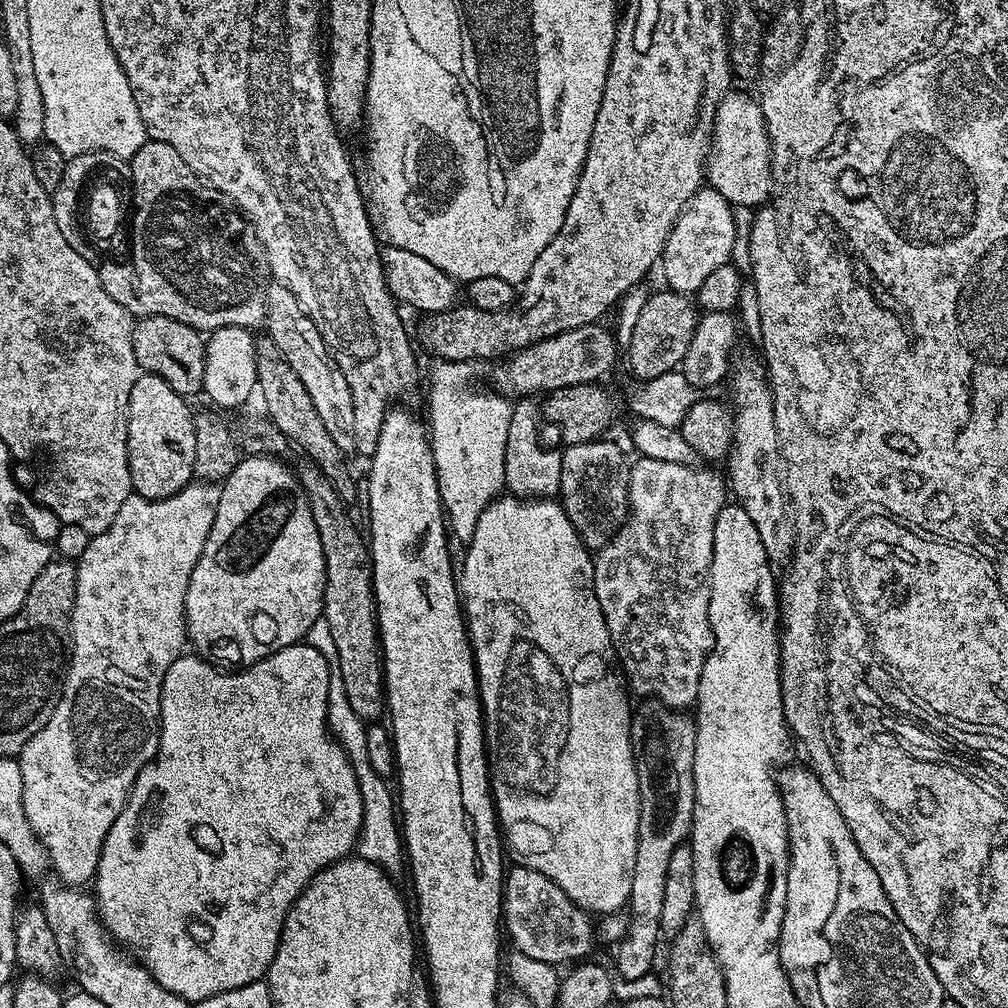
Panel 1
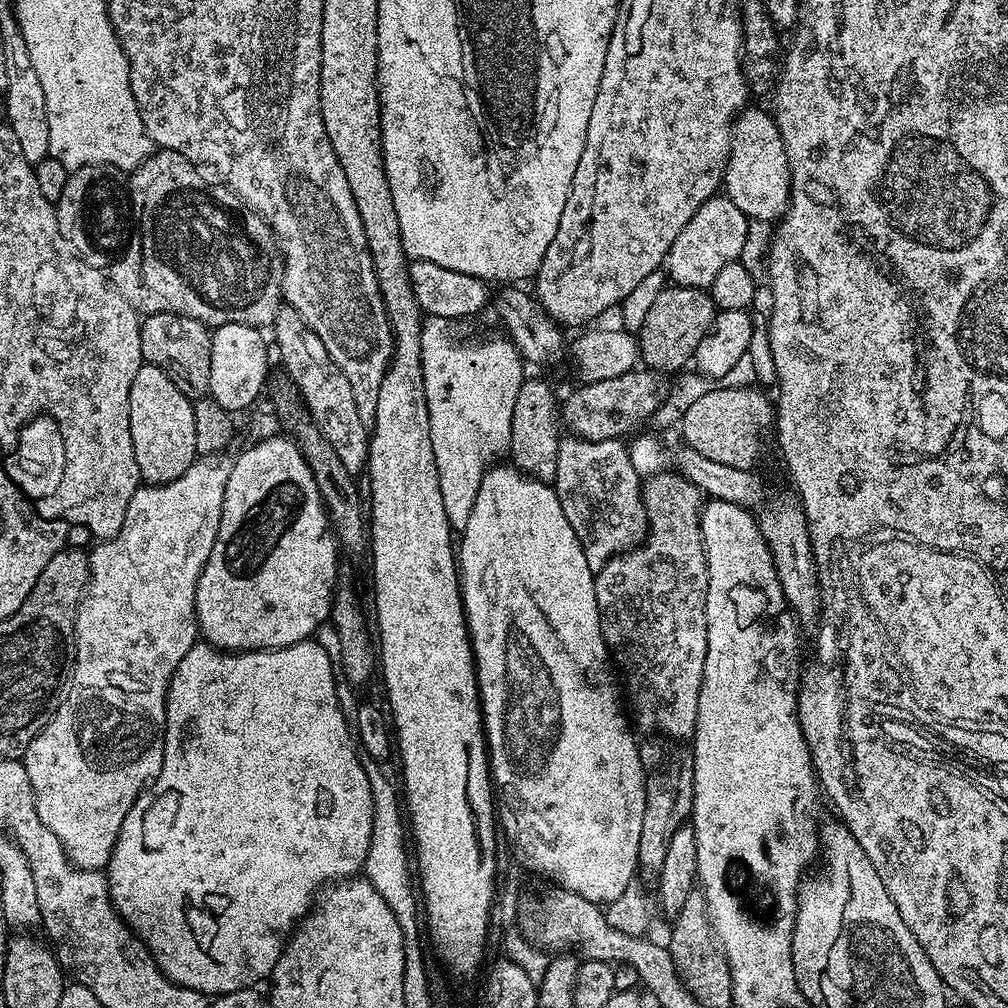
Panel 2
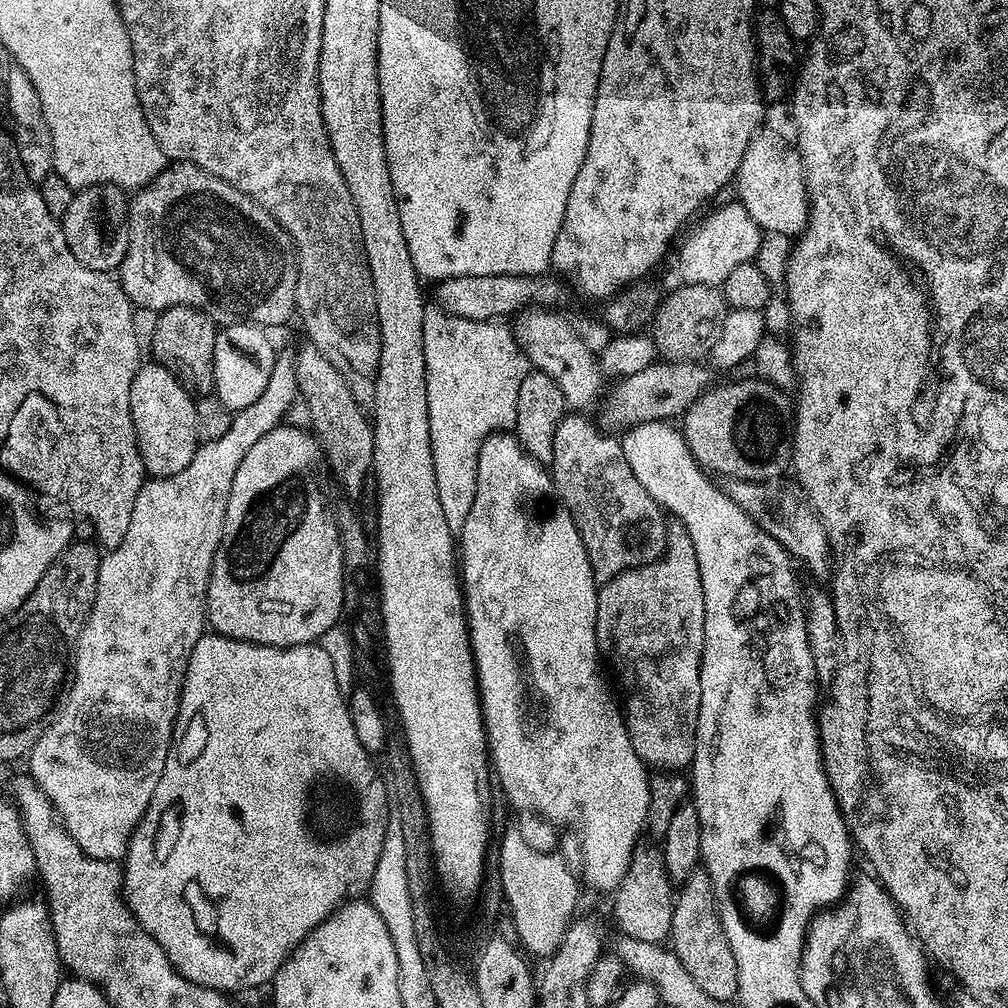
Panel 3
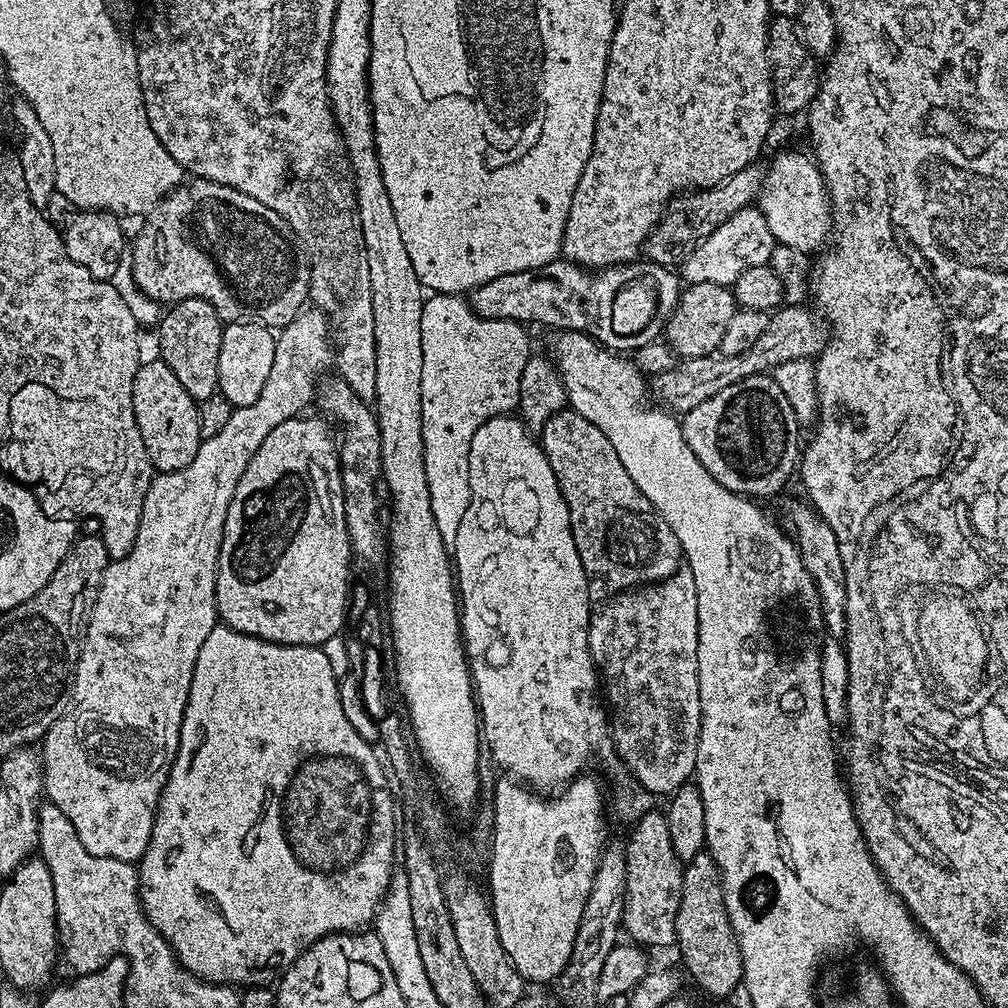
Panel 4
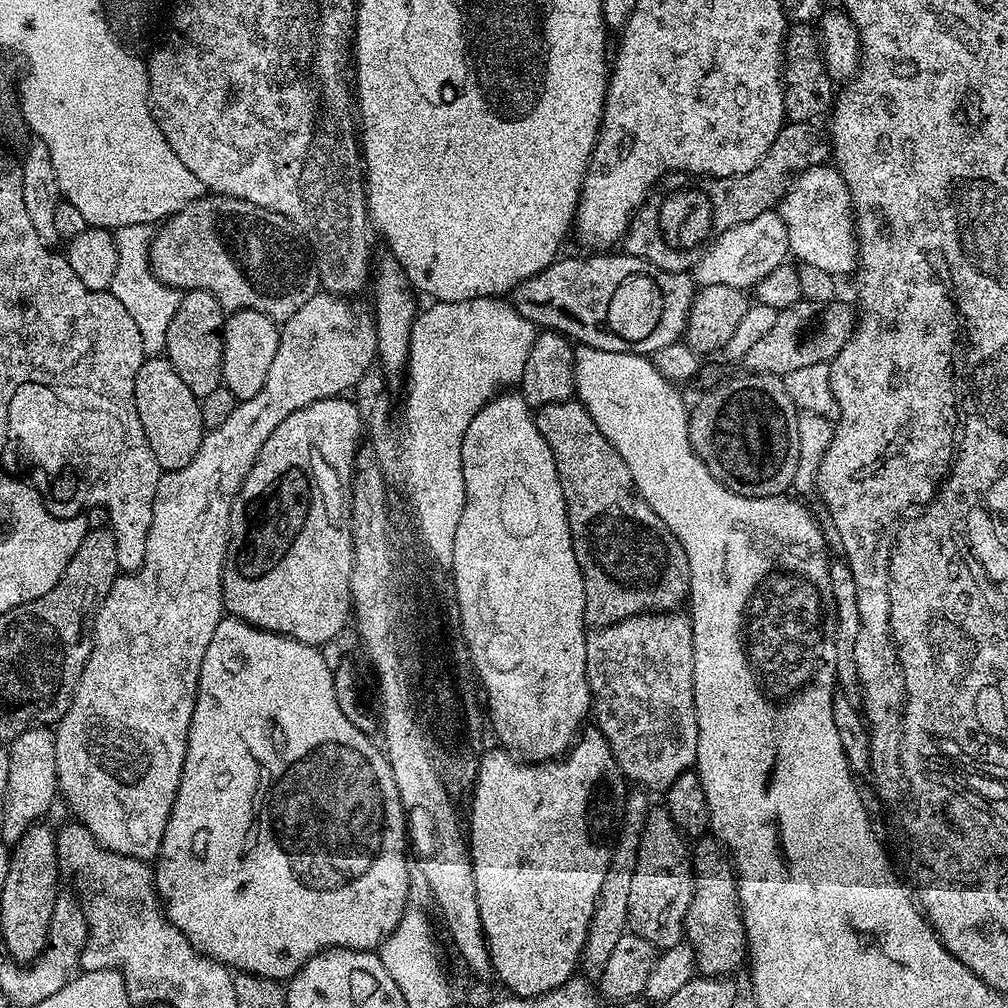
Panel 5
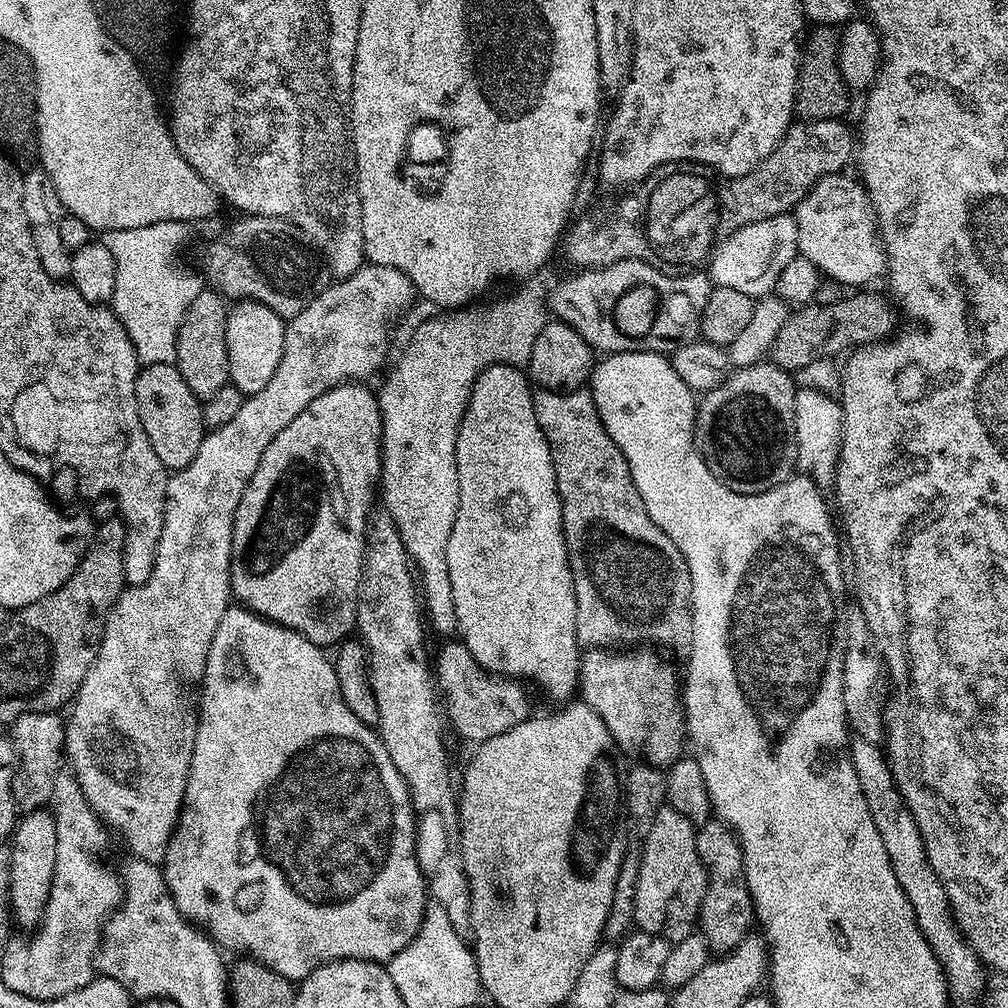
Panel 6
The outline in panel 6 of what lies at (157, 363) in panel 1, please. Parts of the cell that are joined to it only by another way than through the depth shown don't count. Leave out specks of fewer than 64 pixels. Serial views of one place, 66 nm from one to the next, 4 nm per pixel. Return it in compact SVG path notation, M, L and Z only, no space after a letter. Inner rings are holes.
M205 290L190 302L182 318L182 326L176 339L177 370L182 374L186 386L197 398L207 398L210 394L222 390L228 379L228 351L226 350L226 322L229 305L225 297L215 290Z

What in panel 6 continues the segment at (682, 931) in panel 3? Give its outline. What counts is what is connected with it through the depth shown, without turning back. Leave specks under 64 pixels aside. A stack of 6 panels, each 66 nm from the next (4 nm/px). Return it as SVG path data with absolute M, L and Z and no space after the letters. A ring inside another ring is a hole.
M719 818L708 820L696 829L698 854L708 872L708 893L700 907L699 931L706 938L709 949L716 954L730 954L750 934L754 924L752 895L746 882L744 851L736 833Z

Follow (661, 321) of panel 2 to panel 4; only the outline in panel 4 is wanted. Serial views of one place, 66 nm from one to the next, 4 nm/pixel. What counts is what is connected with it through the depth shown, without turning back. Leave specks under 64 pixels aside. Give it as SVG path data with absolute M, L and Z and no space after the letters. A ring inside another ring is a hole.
M714 282L688 284L681 291L680 301L670 314L668 325L664 327L663 339L677 357L711 356L719 349L722 334L726 334L726 326L730 326L730 318L734 318L737 310L736 296L729 285Z

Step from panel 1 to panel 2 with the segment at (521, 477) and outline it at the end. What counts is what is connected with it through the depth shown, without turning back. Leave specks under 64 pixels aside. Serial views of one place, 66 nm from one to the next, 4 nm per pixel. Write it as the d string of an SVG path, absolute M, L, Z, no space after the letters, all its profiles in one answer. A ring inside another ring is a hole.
M526 378L518 390L512 411L511 440L508 454L513 458L513 460L511 460L513 465L525 475L534 476L537 480L541 480L544 483L555 481L557 474L557 450L560 449L560 441L562 439L561 435L558 434L558 430L560 431L558 421L558 396L556 400L556 396L548 383L542 380Z

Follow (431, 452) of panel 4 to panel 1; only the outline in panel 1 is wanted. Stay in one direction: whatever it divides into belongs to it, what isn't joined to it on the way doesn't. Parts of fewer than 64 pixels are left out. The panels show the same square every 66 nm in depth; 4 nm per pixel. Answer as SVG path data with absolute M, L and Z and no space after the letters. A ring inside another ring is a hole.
M441 360L435 361L433 365L428 392L428 430L439 496L444 504L451 535L461 542L467 542L471 540L486 506L491 504L505 487L504 454L513 403L501 393L470 388L473 367L467 361Z

